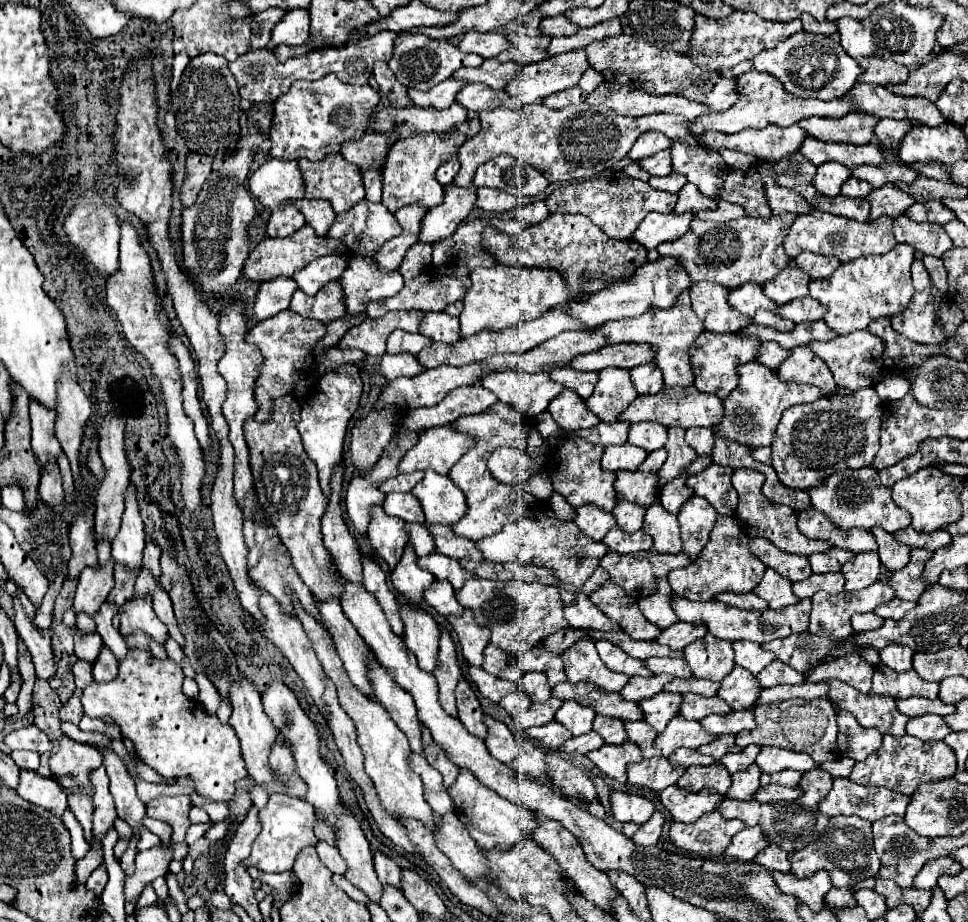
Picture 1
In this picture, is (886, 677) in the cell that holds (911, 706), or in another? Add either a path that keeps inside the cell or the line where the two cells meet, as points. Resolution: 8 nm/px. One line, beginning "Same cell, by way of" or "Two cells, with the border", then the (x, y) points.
Two cells, with the border (896, 700), (911, 697), (922, 697), (929, 699), (936, 699), (938, 697)

